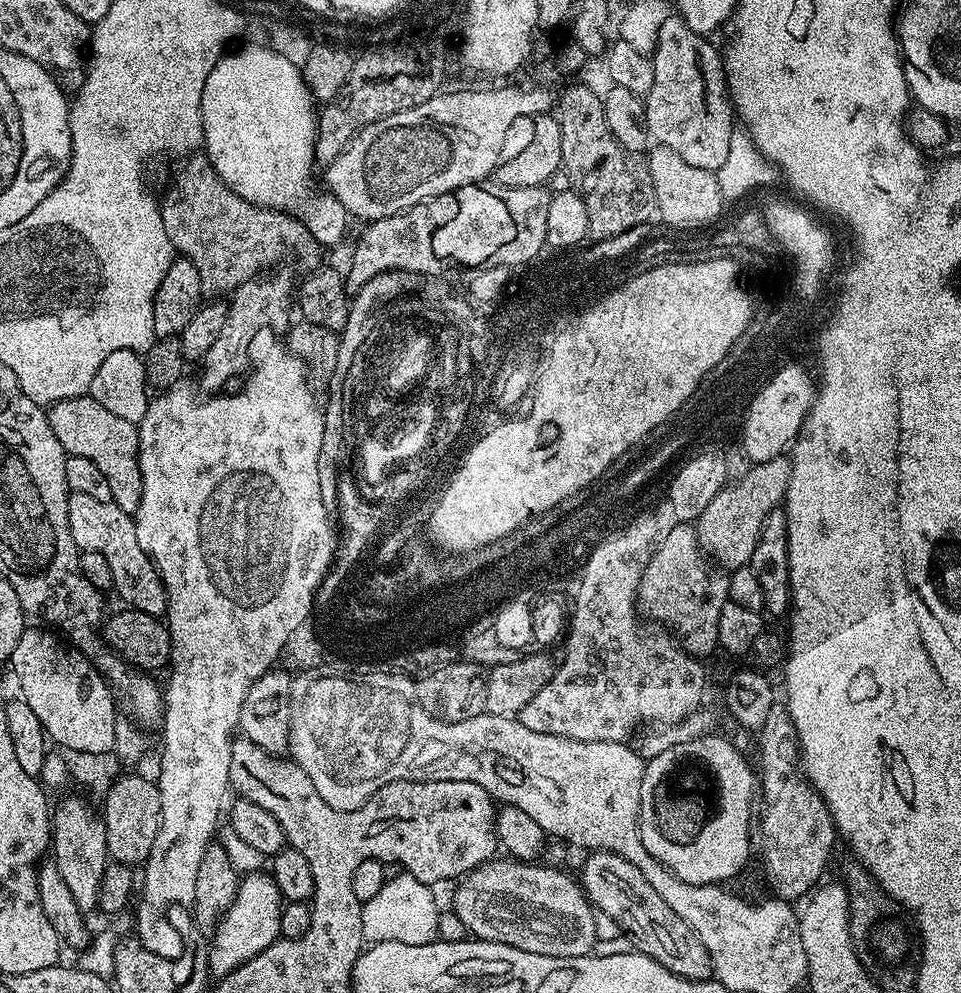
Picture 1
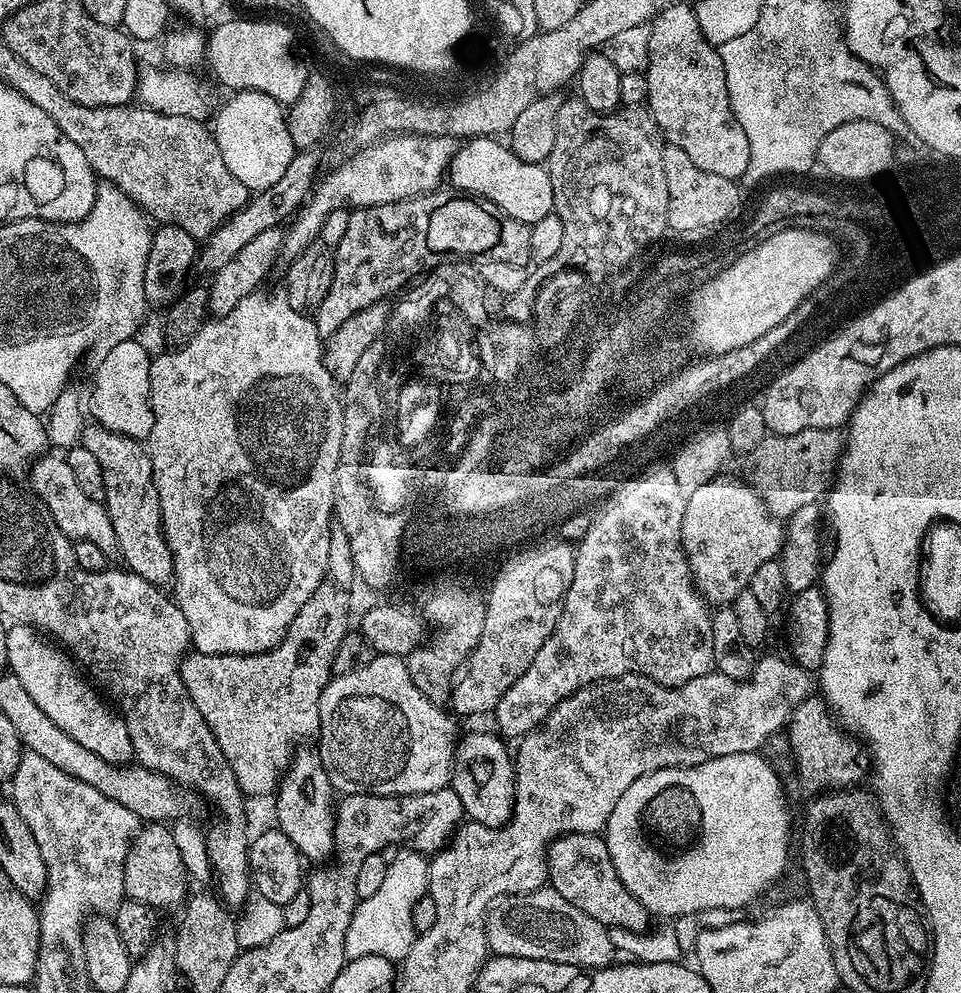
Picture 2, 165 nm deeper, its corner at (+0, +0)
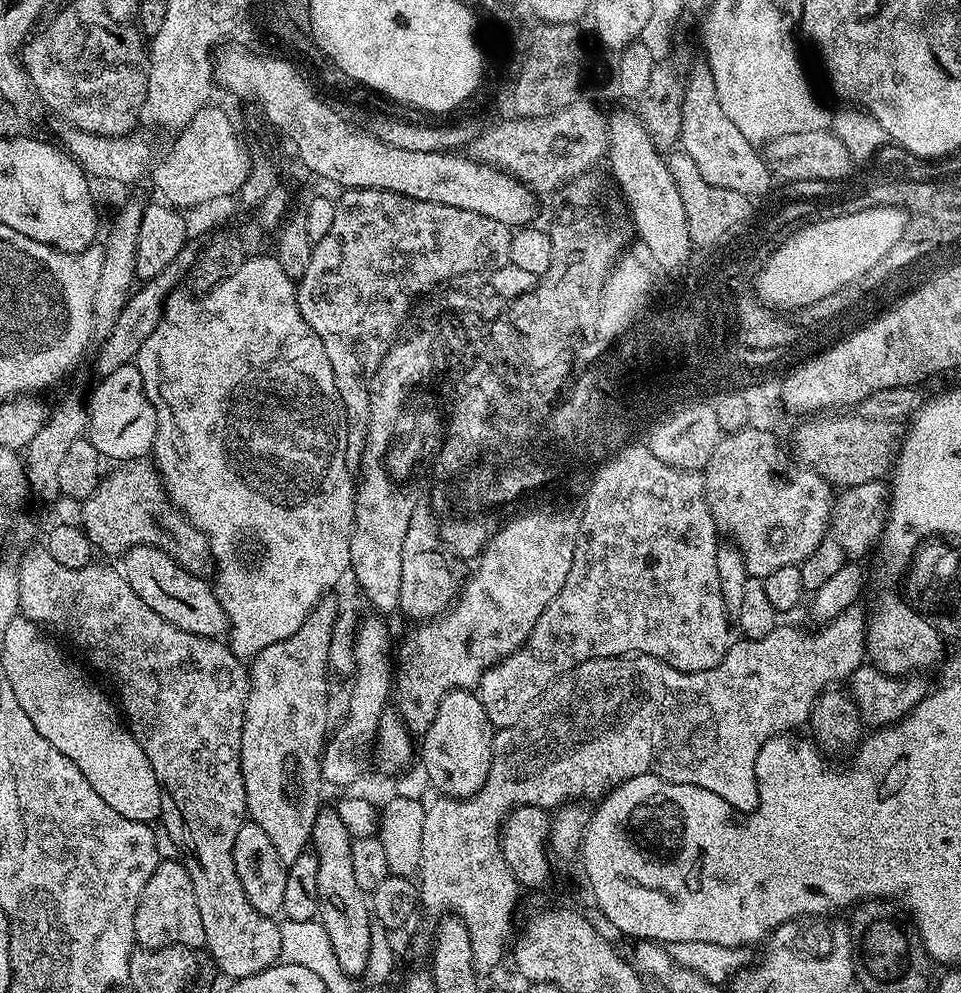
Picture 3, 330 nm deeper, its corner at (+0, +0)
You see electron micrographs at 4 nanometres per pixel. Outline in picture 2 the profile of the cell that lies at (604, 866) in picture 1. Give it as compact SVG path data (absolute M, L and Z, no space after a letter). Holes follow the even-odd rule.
M575 832L552 841L548 846L548 884L558 894L562 894L562 898L566 898L570 906L578 906L578 910L590 914L590 918L608 928L649 931L650 914L642 906L642 902L638 902L638 898L634 898L634 894L630 894L626 886L622 886L603 835L587 836Z

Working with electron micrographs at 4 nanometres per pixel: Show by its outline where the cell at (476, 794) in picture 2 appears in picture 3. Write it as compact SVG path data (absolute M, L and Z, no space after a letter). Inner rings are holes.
M457 690L446 694L438 706L438 714L434 722L430 722L430 730L422 734L418 744L418 760L424 765L428 775L428 783L433 789L437 788L441 797L452 796L455 800L469 800L486 782L490 774L492 761L492 737L494 729L490 718L486 718L486 710L482 706L479 695L472 690Z

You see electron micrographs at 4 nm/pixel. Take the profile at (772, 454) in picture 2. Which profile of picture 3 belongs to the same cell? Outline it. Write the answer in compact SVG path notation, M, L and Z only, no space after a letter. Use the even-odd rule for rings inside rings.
M832 414L800 424L790 443L791 451L799 463L813 468L822 478L826 478L828 484L840 490L862 486L862 482L884 480L892 471L894 457L900 450L902 439L899 423L871 420L859 414L848 415L852 414Z

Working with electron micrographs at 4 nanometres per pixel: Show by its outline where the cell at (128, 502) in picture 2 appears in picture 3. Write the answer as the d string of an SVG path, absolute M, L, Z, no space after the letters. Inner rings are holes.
M139 544L123 553L122 571L126 582L166 622L178 626L178 630L186 630L190 634L220 638L229 631L228 615L216 597L216 589L211 583L204 581L203 575L188 572L177 560L170 558L161 548L152 544Z

